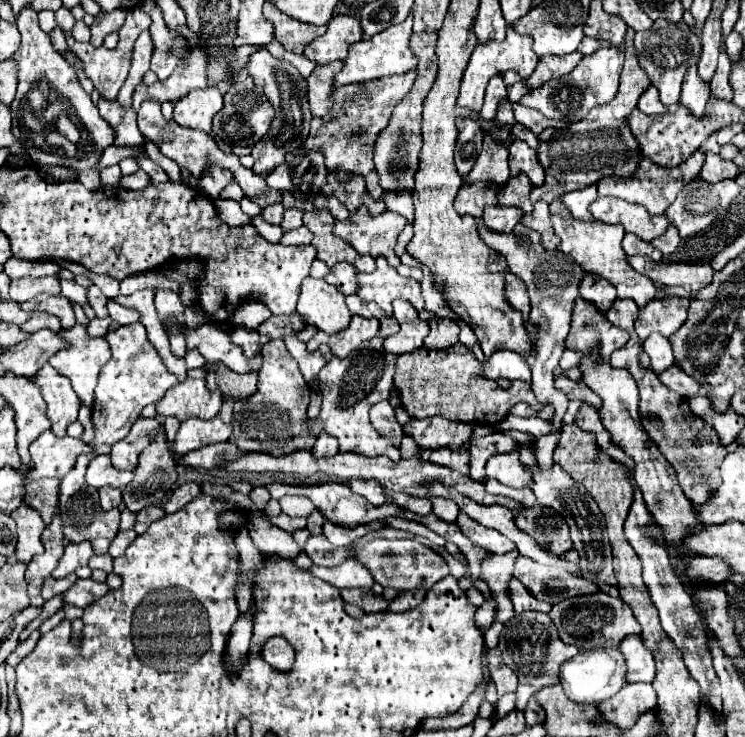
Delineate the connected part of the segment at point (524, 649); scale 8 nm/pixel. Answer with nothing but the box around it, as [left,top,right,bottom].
[499,612,579,710]

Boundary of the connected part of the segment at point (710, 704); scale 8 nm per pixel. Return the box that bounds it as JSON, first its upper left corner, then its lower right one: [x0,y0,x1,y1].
[625,488,721,714]

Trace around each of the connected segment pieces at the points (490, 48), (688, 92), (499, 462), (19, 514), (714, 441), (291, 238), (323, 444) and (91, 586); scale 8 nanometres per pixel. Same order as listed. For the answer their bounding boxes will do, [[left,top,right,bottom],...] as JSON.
[[459,28,537,110],[681,66,709,118],[485,450,533,488],[11,502,45,562],[607,298,725,504],[281,226,313,246],[311,432,339,458],[63,578,109,608]]

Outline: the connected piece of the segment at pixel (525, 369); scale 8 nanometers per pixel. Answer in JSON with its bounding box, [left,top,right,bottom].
[483,350,531,384]

